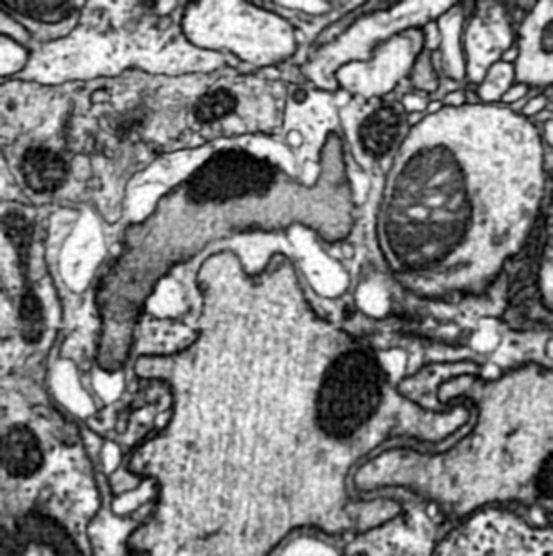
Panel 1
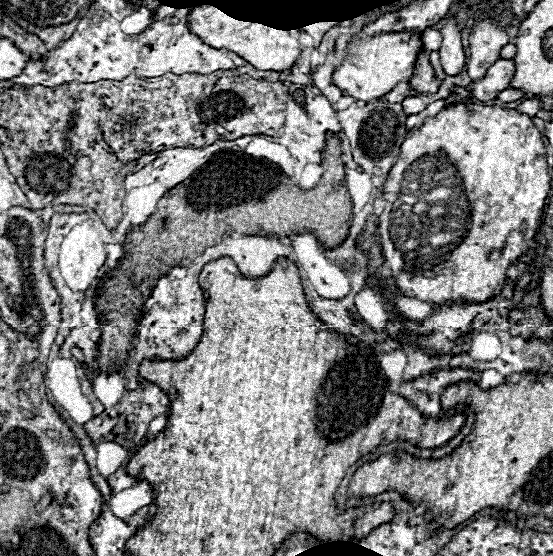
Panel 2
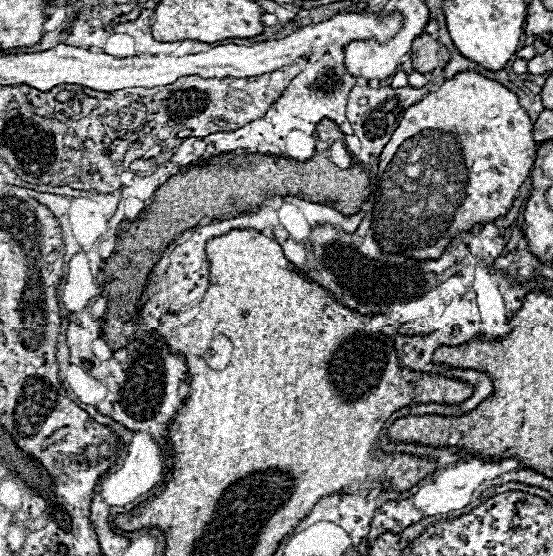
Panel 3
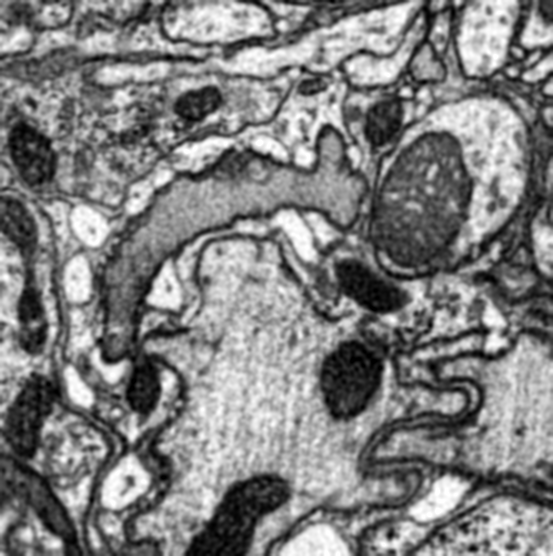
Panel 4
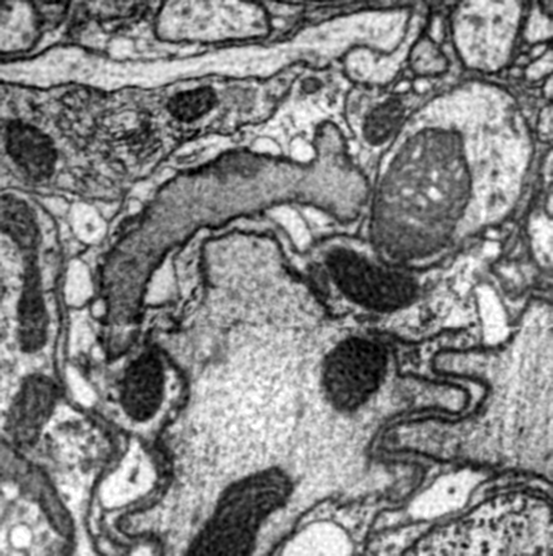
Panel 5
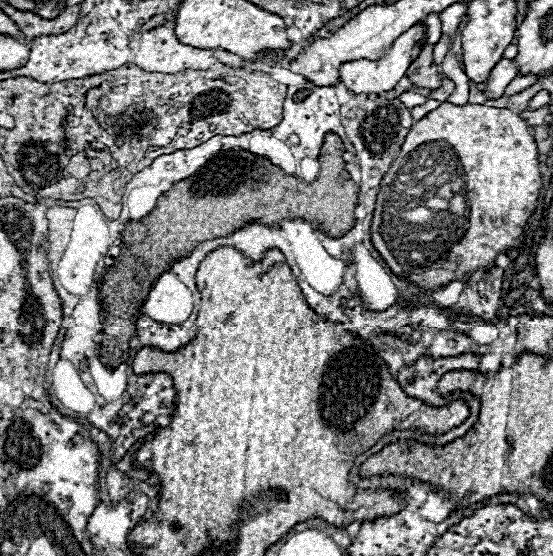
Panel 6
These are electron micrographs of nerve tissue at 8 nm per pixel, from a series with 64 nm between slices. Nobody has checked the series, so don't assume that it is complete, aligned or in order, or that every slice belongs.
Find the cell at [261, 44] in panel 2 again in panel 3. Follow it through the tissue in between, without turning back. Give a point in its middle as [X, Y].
[203, 11]

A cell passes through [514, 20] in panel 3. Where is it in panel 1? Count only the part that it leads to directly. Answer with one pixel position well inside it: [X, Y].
[489, 35]

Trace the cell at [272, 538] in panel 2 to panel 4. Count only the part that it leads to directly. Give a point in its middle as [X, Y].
[280, 403]

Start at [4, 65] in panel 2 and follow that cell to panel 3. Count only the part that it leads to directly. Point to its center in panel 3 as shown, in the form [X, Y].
[14, 7]

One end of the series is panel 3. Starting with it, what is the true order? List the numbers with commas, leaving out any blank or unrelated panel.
3, 5, 4, 6, 1, 2

